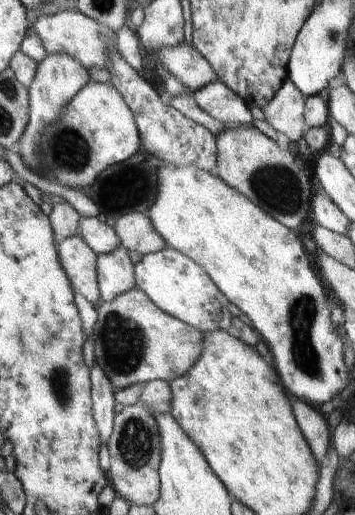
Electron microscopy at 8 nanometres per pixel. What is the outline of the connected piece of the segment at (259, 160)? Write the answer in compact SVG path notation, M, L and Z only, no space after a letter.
M254 126L228 127L215 138L216 175L278 223L297 232L304 219L311 214L312 187L304 162L295 159L288 150L282 150Z

